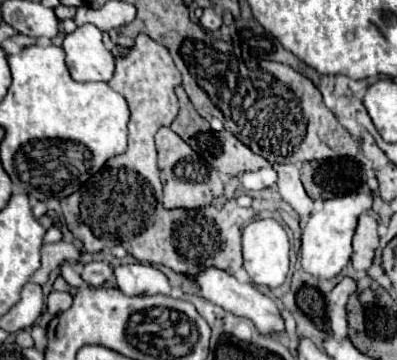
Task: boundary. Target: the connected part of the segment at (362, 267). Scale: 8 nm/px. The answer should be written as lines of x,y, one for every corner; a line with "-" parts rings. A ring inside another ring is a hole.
361,213
353,237
353,255
351,255
351,263
357,271
367,271
371,267
377,245
379,245
377,221
371,213

